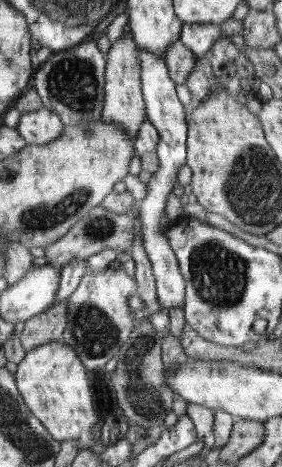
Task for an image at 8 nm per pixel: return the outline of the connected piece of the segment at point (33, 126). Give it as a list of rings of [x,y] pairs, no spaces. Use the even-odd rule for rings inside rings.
[[[43,107],[21,114],[17,129],[28,144],[45,144],[56,141],[63,126],[59,115]]]

